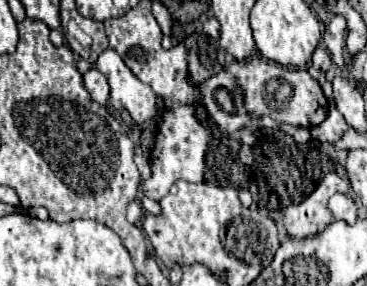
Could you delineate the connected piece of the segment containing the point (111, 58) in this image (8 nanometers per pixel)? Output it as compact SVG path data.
M107 48L97 58L95 68L109 80L109 104L113 108L125 108L137 124L143 124L155 116L155 92L125 66L113 48Z

